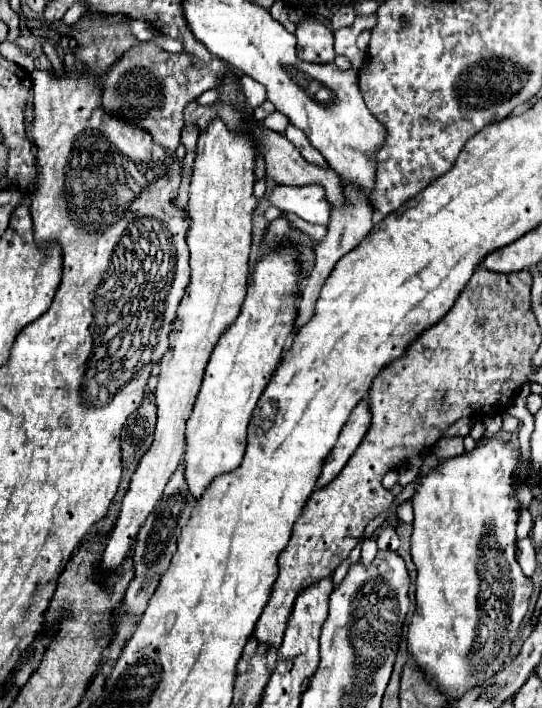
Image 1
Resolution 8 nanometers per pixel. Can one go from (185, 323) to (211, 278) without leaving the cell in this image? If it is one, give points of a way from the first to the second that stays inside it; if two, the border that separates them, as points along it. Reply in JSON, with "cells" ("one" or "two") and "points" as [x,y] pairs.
{"cells":"one","points":[[205,299]]}

